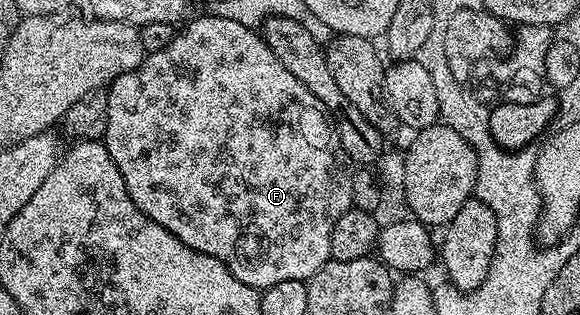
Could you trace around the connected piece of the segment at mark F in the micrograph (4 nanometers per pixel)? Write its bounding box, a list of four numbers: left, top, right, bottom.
[102,16,353,292]

